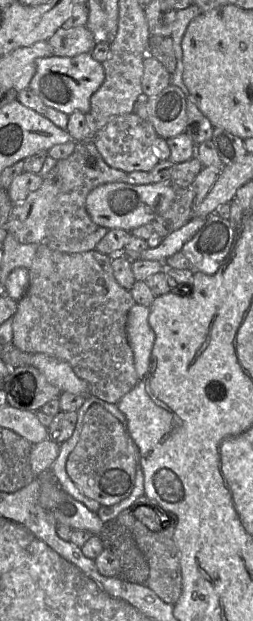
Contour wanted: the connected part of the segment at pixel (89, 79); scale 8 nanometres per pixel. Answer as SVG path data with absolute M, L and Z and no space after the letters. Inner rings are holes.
M91 53L75 57L53 55L39 58L36 61L36 73L29 87L48 107L67 115L76 111L87 114L91 109L91 96L100 88L104 79L105 73L102 63L96 61Z

